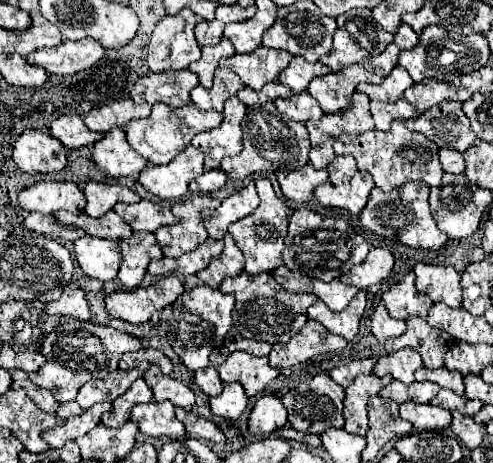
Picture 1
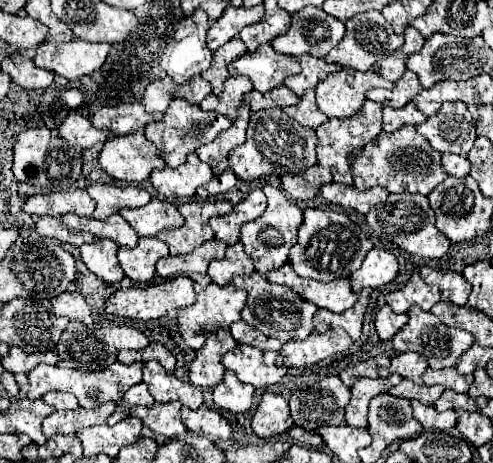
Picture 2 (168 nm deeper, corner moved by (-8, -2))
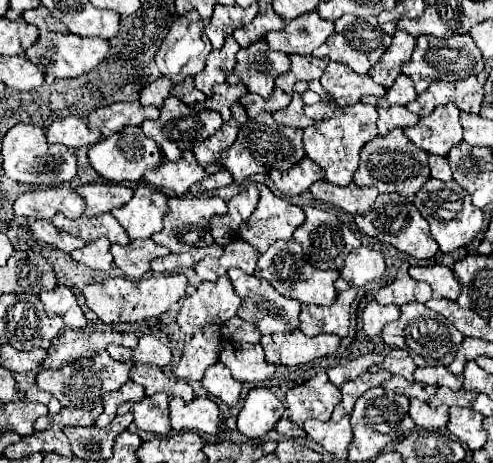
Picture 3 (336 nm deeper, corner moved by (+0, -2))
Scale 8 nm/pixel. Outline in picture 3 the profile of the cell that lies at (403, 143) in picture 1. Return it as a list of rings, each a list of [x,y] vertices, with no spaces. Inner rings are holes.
[[[396,127],[386,137],[378,135],[364,145],[364,149],[360,151],[360,167],[356,171],[354,183],[358,187],[376,187],[380,193],[396,191],[406,197],[414,197],[428,179],[430,179],[428,153],[416,149],[416,145],[412,145],[412,141],[404,137],[402,129]]]

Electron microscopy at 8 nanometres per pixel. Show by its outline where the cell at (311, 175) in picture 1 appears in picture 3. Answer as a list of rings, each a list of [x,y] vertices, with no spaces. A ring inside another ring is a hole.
[[[304,157],[304,161],[292,165],[292,169],[288,169],[288,171],[274,169],[270,173],[270,179],[282,191],[284,197],[294,197],[294,195],[302,195],[304,191],[308,191],[308,187],[312,183],[324,179],[324,169],[314,165],[312,159]]]

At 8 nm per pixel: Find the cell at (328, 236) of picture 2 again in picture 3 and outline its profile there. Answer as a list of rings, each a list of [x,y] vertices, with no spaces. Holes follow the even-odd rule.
[[[302,207],[306,221],[294,231],[294,241],[298,241],[302,245],[302,251],[306,255],[306,261],[310,265],[314,265],[316,269],[334,269],[340,271],[344,267],[344,259],[348,257],[348,253],[352,253],[356,247],[360,247],[358,237],[338,219],[336,213],[332,211],[324,211],[318,207]]]

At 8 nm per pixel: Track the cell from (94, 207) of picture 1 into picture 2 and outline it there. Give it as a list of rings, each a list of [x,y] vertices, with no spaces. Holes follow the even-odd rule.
[[[96,183],[86,191],[96,201],[96,211],[94,211],[96,219],[106,219],[124,207],[142,207],[152,199],[146,189],[138,187],[116,187],[116,185]]]

